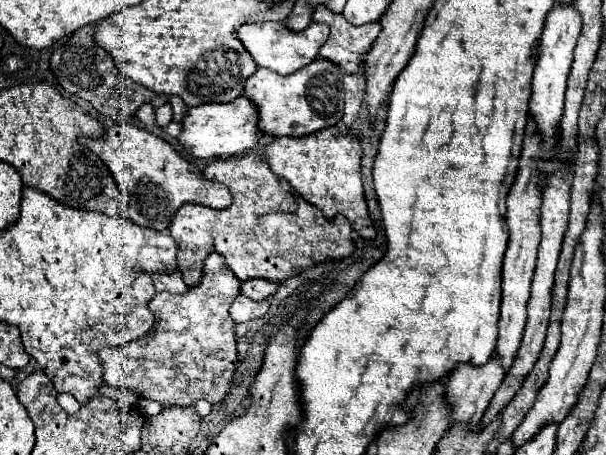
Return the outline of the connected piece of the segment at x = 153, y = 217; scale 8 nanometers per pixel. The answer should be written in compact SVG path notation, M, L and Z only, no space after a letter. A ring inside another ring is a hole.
M122 123L108 129L102 139L80 137L80 143L94 151L98 157L102 157L126 199L122 217L140 227L164 233L170 227L174 213L184 203L198 203L212 209L226 209L232 205L232 195L222 183L208 181L198 171L198 167L180 157L170 143L144 129Z

